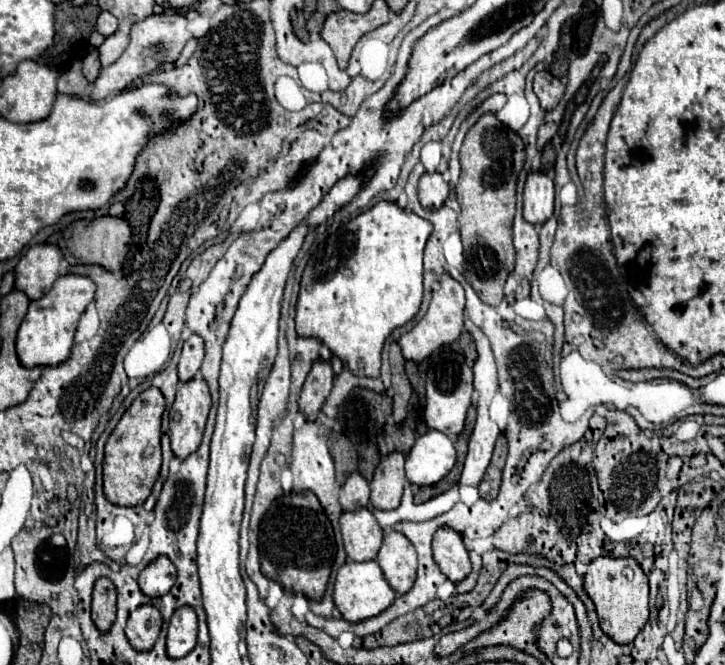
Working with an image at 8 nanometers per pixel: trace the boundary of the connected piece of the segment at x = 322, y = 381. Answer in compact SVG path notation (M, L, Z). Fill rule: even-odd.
M316 362L302 386L300 392L300 412L306 416L306 420L314 422L326 402L326 398L332 392L332 384L334 384L334 372L330 368L330 362Z

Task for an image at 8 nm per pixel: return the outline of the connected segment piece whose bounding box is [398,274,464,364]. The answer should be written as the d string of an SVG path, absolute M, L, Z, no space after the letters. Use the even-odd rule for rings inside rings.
M444 274L440 278L440 288L432 294L432 302L430 302L430 308L428 308L426 316L408 334L404 334L398 340L398 344L400 344L402 354L404 354L406 360L412 360L412 362L420 364L422 360L426 360L440 346L456 342L458 336L462 334L462 328L464 328L464 288L454 278Z

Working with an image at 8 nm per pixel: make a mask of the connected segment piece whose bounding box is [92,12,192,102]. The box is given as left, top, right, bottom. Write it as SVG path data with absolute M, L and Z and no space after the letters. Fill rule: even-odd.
M174 12L152 14L152 16L136 22L132 26L132 30L130 30L130 44L124 50L124 54L114 64L110 64L110 66L106 66L106 68L100 70L100 76L94 82L92 100L98 100L100 102L108 94L124 90L136 78L142 78L142 76L154 72L164 62L176 62L176 58L180 56L182 48L186 46L186 42L190 38L192 38L192 34L188 30L188 20L186 20L184 14L174 14Z

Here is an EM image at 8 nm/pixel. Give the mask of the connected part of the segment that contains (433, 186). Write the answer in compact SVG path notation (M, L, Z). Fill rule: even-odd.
M424 174L420 178L420 184L418 184L418 198L420 198L420 204L426 208L426 210L438 210L446 198L448 198L448 182L438 174Z

